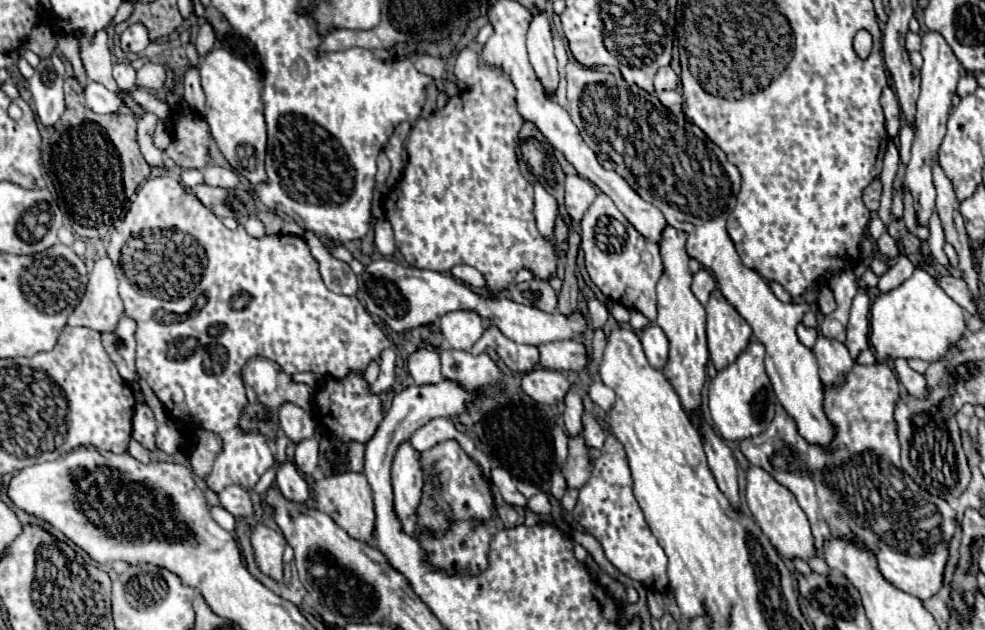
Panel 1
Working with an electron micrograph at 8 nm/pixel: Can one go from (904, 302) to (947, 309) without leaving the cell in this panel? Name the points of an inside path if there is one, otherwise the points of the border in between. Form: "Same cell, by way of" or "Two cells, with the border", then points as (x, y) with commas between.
Same cell, by way of (924, 316)

